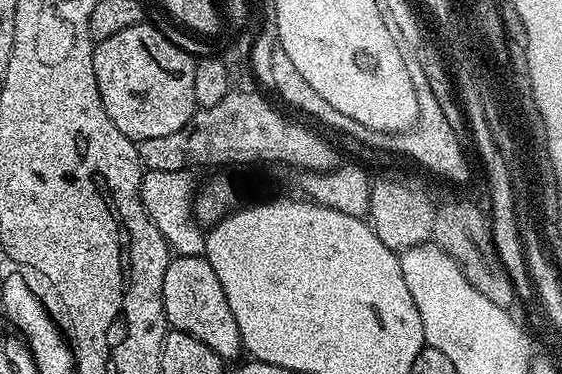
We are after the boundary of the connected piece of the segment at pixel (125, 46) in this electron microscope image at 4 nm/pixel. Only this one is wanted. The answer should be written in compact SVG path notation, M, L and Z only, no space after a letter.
M145 21L130 29L122 29L122 33L114 33L114 37L106 37L106 41L97 43L92 48L94 77L98 81L102 105L106 113L110 113L110 121L114 121L120 132L133 141L166 137L166 133L175 133L198 110L194 101L196 59L188 56L174 40L167 39L158 28L151 27L150 23Z

